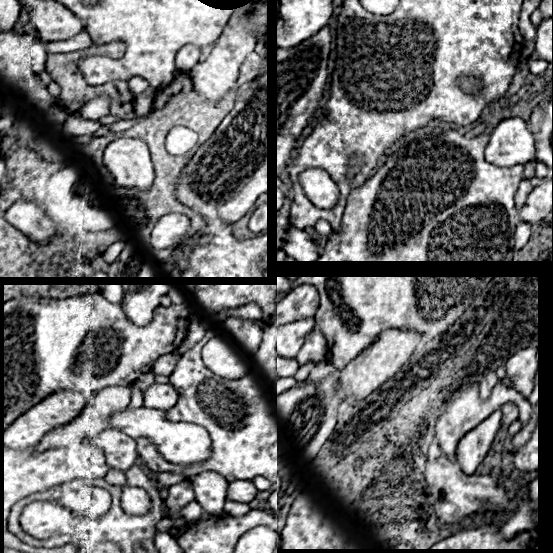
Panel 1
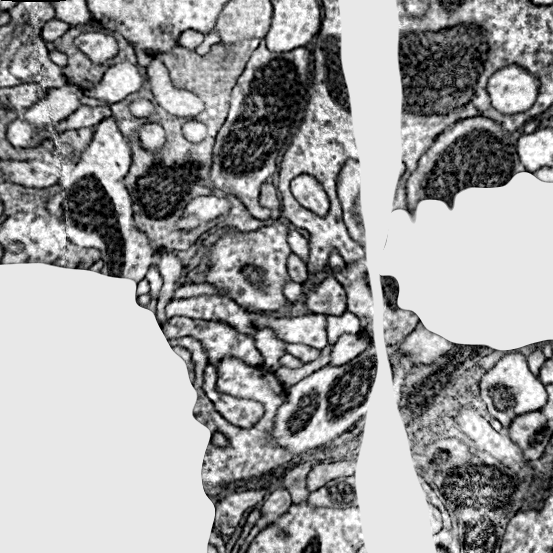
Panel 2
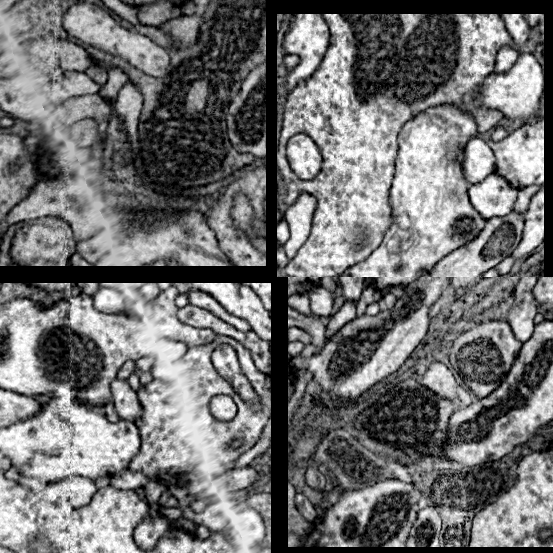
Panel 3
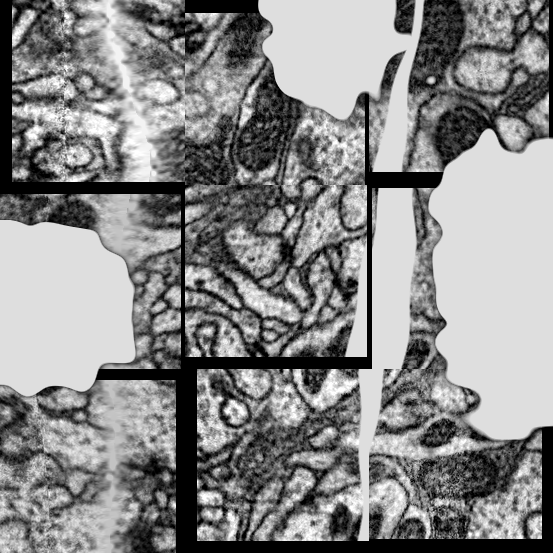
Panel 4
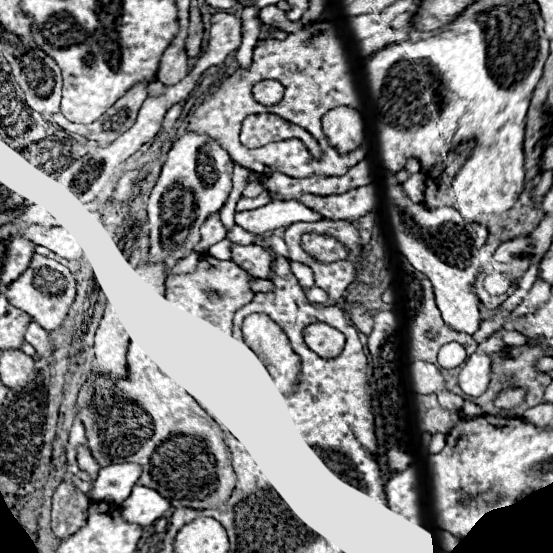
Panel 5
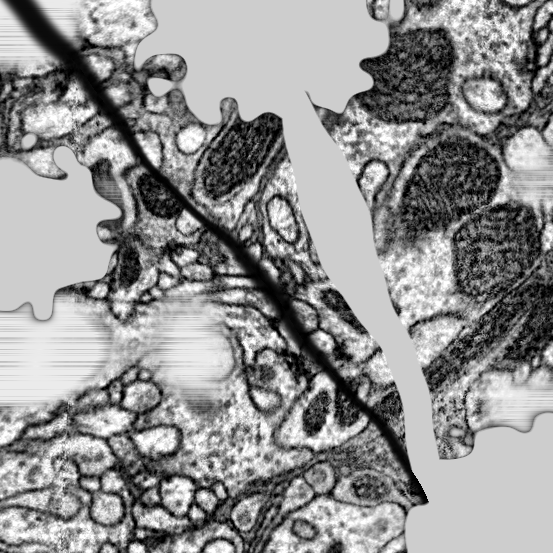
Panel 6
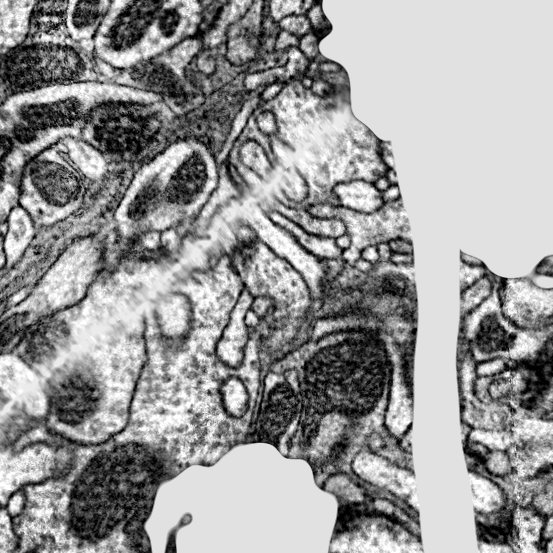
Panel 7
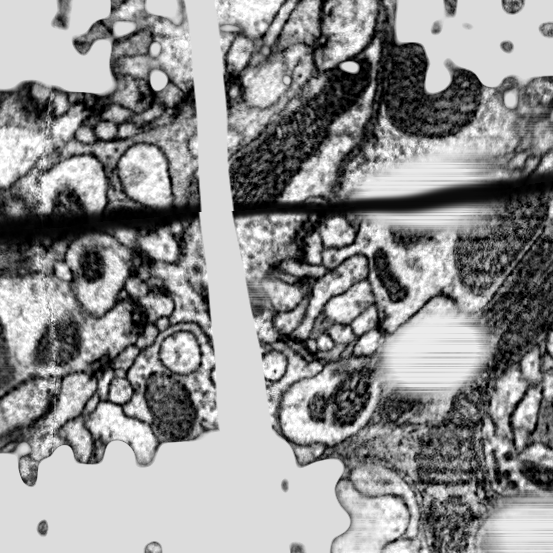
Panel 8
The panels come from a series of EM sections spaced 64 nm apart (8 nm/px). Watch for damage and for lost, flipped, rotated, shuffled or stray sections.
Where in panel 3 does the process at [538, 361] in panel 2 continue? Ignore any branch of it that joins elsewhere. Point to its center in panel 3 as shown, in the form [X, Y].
[521, 317]

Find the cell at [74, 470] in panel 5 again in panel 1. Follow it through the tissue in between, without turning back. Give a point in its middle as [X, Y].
[524, 230]

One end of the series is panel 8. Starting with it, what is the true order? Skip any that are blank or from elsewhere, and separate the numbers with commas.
8, 1, 6, 2, 5, 4, 7, 3

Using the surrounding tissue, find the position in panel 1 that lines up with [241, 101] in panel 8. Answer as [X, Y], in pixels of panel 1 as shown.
[192, 101]

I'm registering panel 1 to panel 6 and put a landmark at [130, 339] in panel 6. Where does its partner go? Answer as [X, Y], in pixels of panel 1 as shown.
[146, 340]

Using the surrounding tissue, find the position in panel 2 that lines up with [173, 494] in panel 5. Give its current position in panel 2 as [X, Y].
[507, 146]

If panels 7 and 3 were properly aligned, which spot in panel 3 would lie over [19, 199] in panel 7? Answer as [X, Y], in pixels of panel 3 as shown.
[521, 348]

